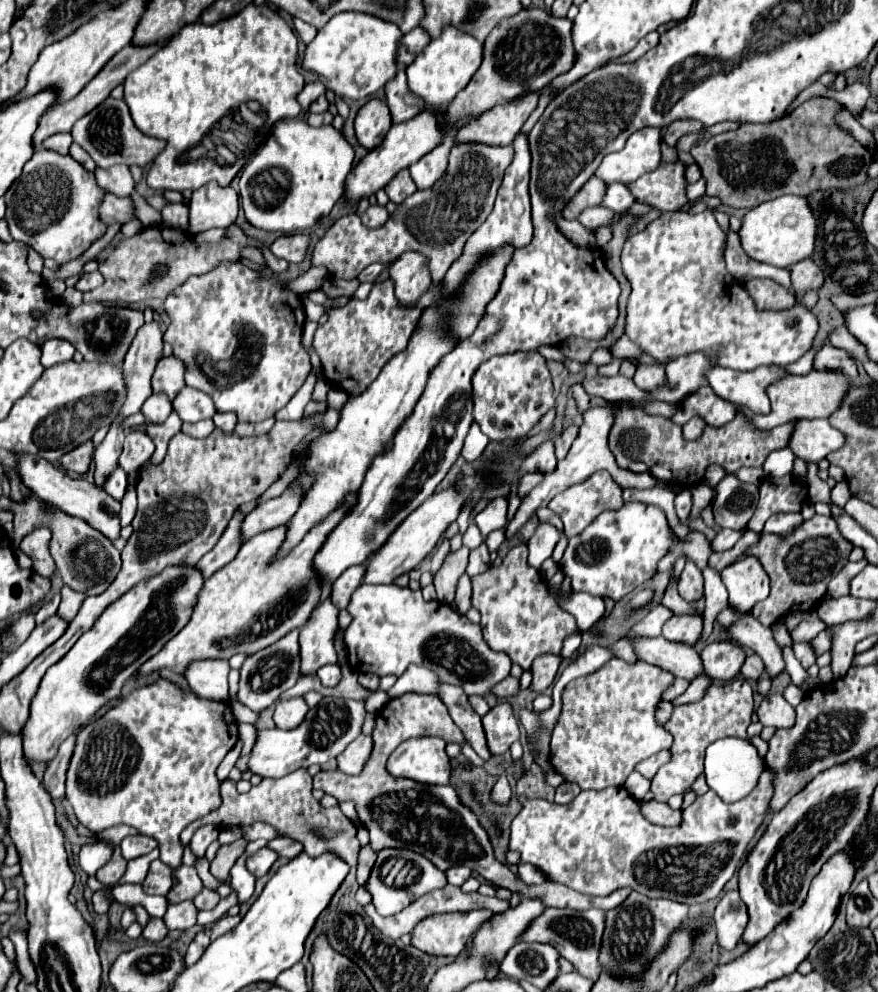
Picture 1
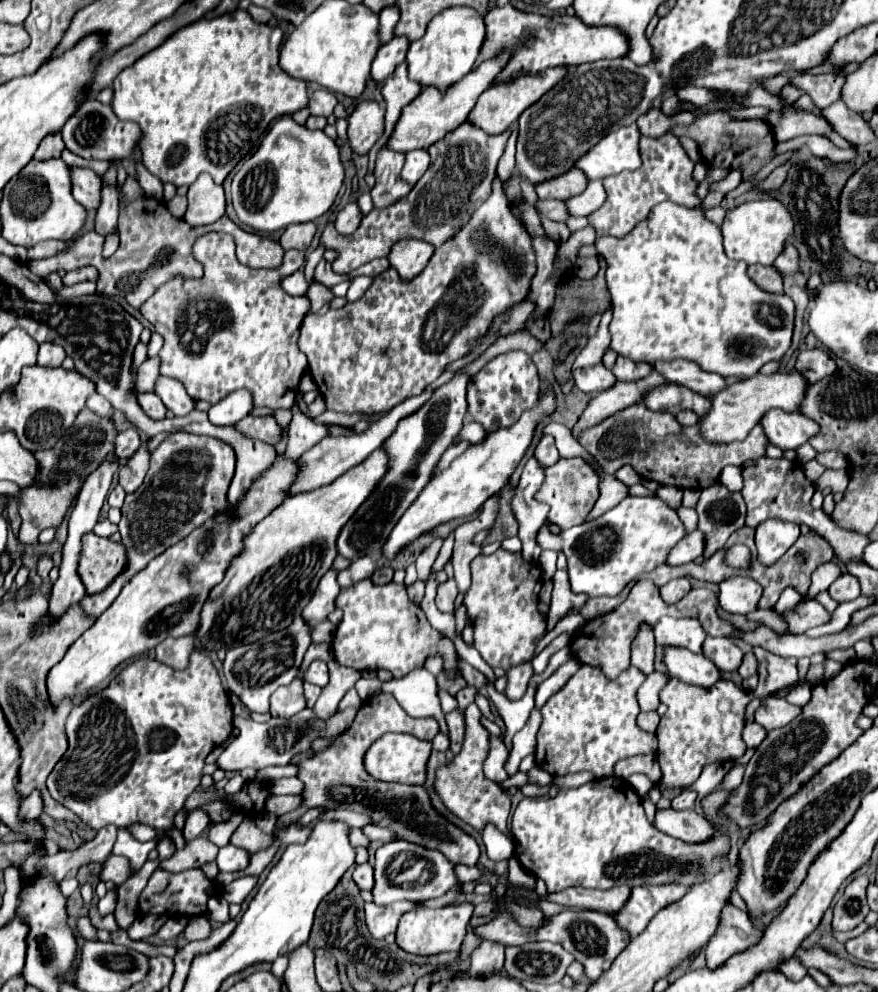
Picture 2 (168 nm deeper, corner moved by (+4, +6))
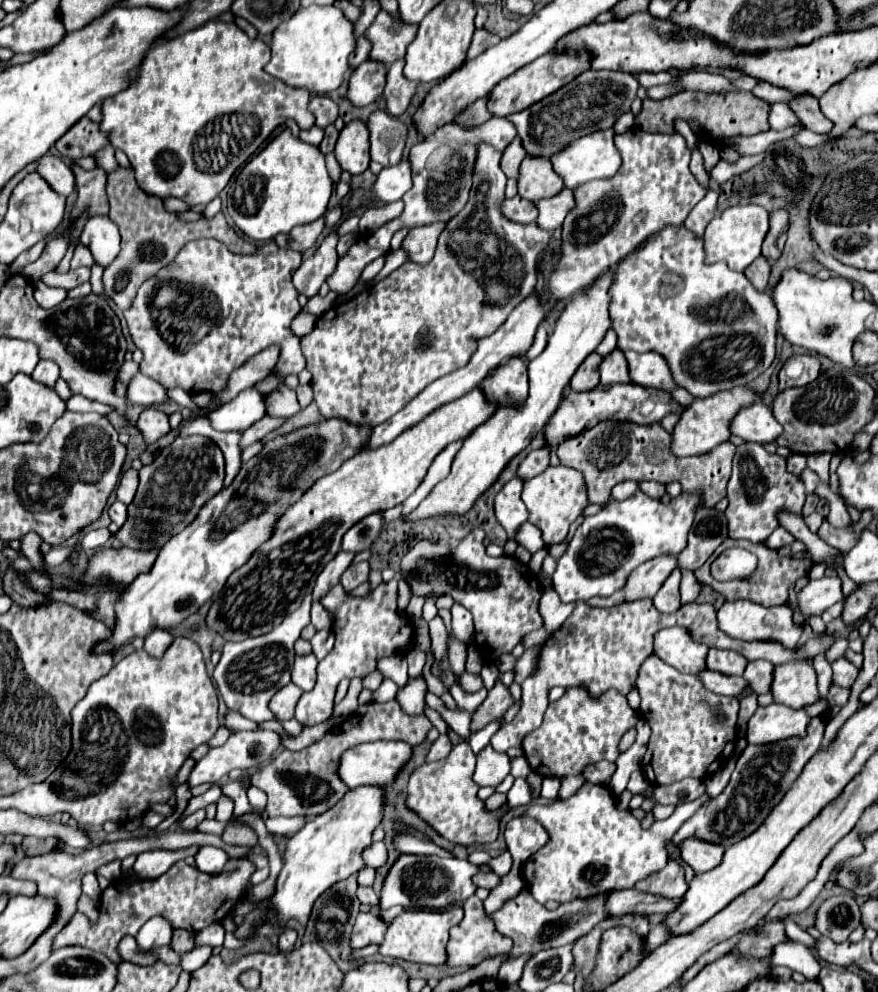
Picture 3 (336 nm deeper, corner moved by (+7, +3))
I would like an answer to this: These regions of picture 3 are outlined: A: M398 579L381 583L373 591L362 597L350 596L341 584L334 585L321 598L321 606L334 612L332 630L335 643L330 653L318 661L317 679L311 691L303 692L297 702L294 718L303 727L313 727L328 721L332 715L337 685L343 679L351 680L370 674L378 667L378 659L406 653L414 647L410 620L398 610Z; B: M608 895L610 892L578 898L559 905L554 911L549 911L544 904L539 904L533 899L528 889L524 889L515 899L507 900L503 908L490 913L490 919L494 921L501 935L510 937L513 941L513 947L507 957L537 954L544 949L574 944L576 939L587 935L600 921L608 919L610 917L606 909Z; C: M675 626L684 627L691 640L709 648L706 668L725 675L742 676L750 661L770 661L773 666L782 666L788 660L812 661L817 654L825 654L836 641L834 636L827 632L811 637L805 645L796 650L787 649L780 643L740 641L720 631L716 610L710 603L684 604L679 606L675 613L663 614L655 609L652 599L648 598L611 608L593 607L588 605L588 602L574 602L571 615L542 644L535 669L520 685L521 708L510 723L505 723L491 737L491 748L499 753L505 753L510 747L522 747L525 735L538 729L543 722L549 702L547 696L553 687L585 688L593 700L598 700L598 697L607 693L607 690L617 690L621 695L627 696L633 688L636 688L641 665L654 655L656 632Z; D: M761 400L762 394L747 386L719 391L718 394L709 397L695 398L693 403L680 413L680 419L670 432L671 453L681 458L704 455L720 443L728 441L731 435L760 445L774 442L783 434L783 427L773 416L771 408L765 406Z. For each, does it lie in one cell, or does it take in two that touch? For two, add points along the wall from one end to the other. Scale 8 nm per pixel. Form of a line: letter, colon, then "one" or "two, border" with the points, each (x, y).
A: one
B: one
C: two, border (709, 648), (736, 650), (748, 661)
D: two, border (760, 401), (751, 402), (743, 406), (734, 415), (729, 423), (729, 432), (731, 434)

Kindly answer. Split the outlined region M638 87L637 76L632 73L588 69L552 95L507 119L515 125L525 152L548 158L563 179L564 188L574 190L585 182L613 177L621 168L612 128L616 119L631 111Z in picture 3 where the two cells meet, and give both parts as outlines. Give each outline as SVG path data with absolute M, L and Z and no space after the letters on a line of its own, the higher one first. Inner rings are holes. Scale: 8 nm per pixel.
M588 69L552 95L523 111L508 115L507 119L515 125L528 155L550 158L576 139L613 128L616 119L631 111L631 103L638 97L638 87L637 76L632 73Z
M613 129L595 131L595 134L585 135L568 143L567 147L548 158L552 169L563 179L564 188L571 188L590 182L595 179L613 177L621 168L622 160L619 151L615 148Z

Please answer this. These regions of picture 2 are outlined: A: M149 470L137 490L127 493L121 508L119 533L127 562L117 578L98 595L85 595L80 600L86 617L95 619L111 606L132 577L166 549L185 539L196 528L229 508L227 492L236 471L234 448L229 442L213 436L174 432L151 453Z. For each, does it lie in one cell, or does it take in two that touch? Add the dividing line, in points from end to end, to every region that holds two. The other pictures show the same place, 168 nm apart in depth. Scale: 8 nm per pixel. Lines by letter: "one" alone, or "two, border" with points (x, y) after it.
A: one

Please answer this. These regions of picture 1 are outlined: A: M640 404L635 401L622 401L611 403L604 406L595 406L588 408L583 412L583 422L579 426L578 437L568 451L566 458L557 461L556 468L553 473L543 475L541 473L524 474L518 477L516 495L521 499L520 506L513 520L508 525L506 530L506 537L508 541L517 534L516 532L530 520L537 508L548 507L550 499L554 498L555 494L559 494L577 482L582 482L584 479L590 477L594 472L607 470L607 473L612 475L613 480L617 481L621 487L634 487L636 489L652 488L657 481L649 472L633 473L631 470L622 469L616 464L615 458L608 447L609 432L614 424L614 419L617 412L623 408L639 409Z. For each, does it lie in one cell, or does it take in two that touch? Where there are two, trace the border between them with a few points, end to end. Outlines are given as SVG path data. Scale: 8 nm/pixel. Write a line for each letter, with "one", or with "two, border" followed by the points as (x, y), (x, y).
A: two, border (545, 475), (533, 488), (521, 499)

